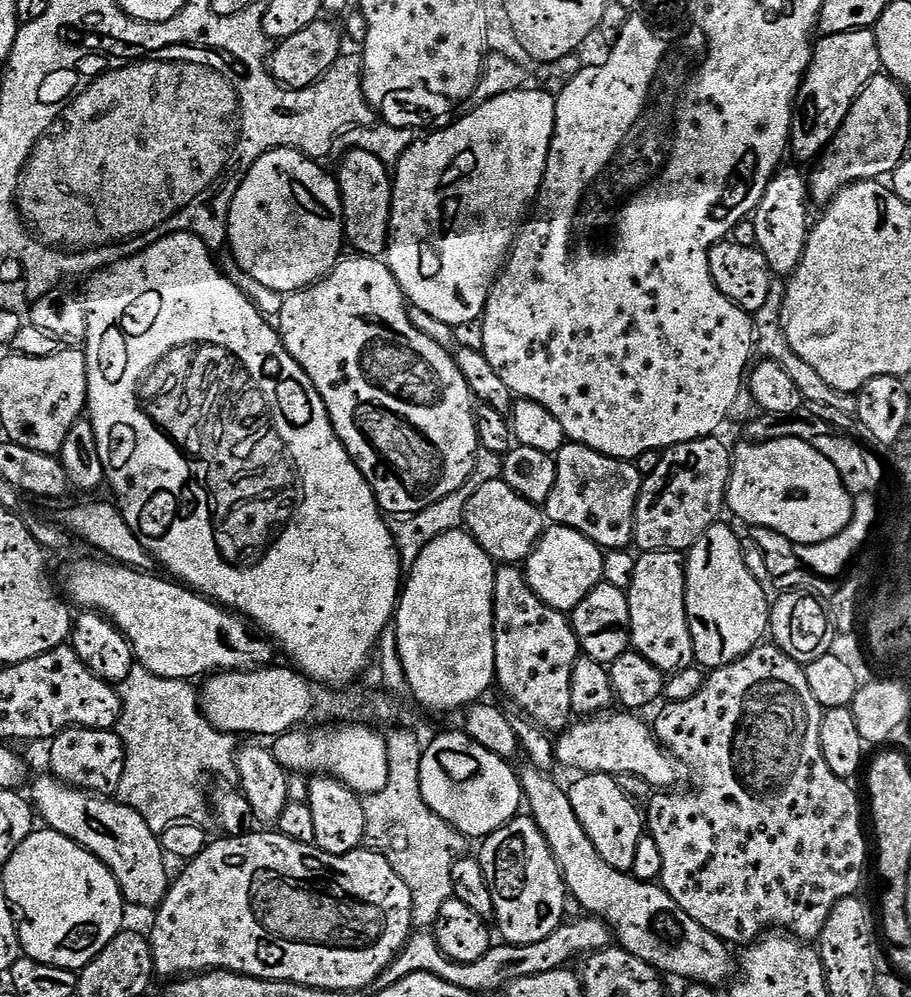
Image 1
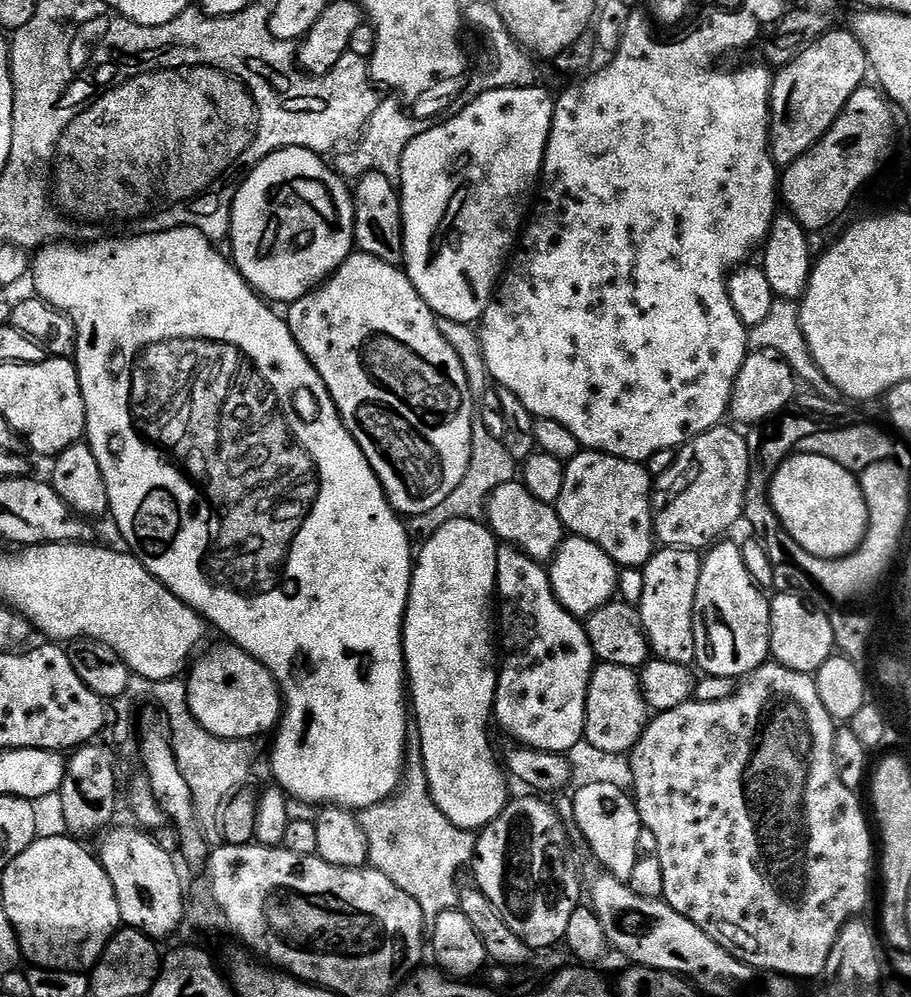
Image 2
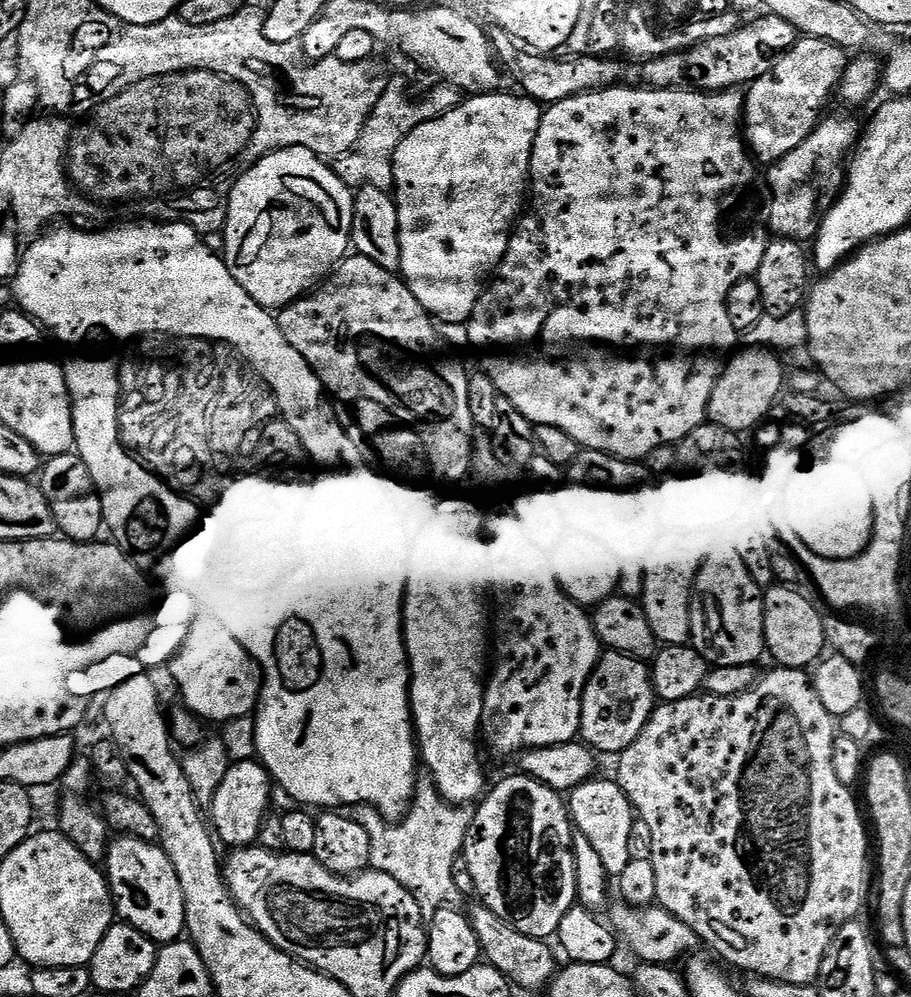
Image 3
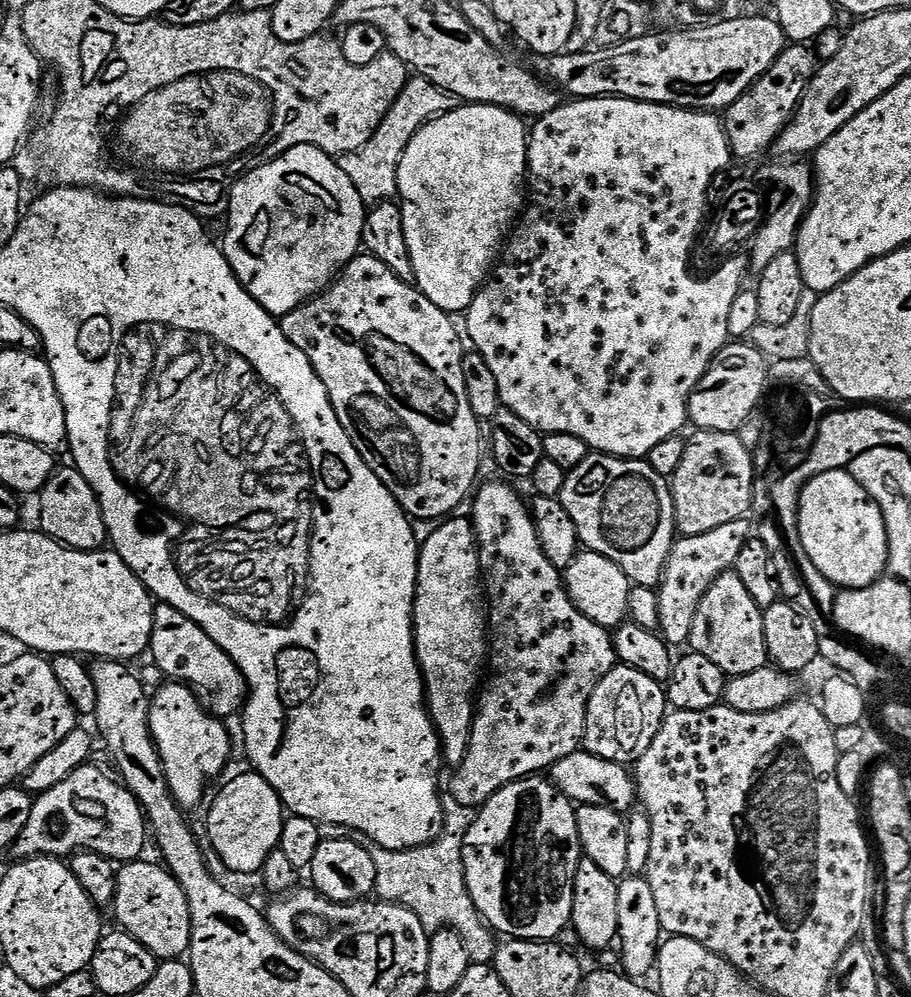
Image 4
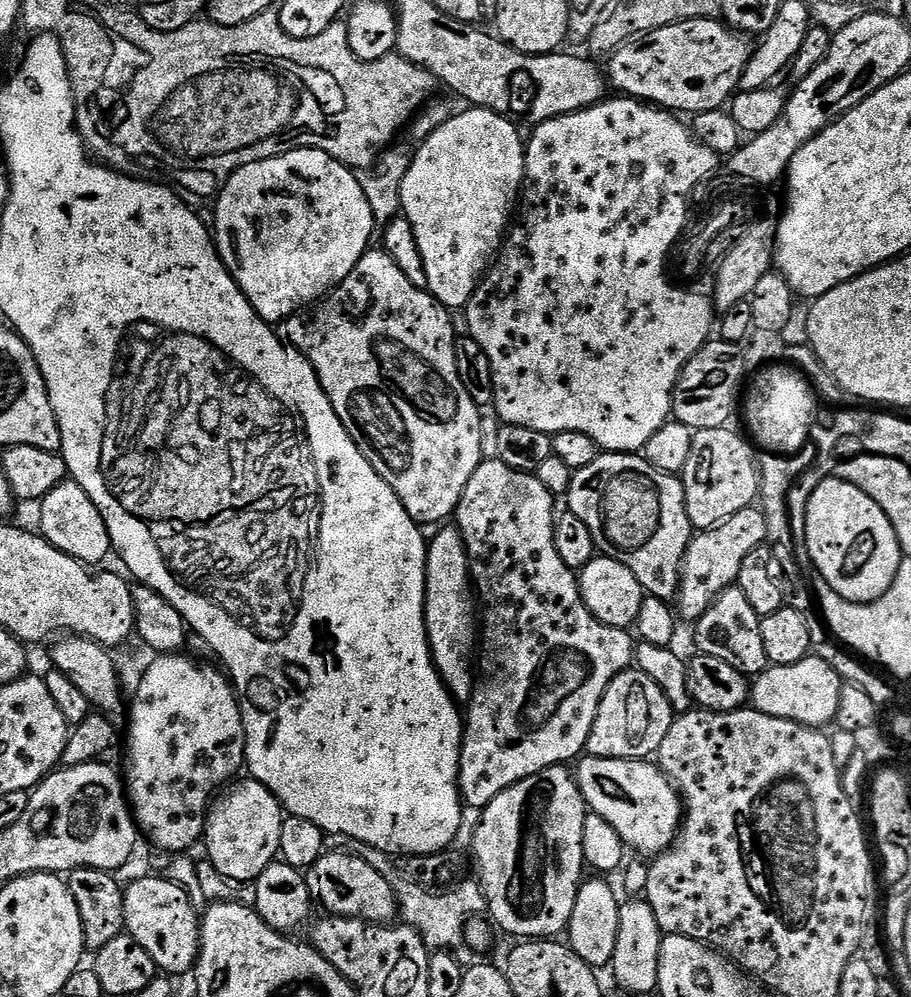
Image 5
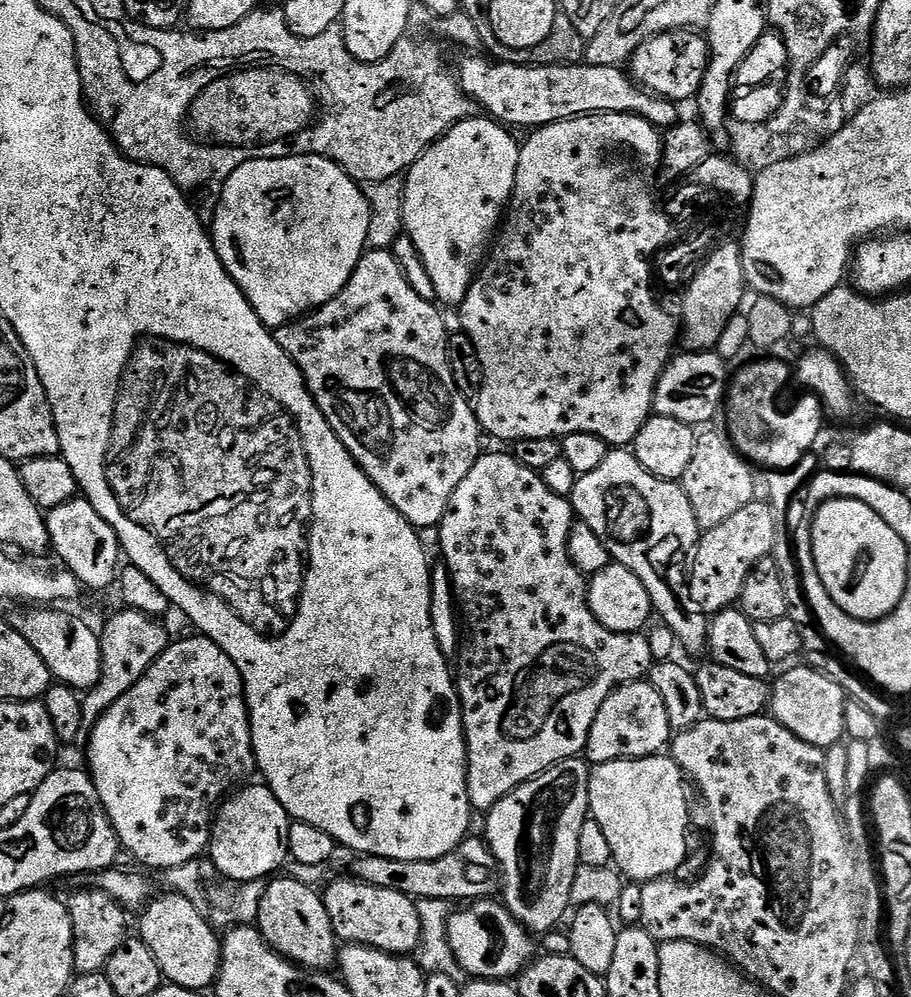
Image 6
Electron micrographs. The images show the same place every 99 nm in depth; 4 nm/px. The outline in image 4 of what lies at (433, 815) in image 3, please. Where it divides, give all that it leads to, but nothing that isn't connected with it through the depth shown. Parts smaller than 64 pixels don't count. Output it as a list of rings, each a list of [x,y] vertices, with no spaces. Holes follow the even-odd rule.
[[[450,794],[443,797],[443,802],[444,830],[431,844],[406,850],[386,850],[373,843],[367,845],[370,858],[374,858],[375,895],[381,901],[400,904],[410,910],[429,934],[443,928],[454,929],[462,942],[466,942],[466,954],[470,954],[473,964],[492,964],[496,958],[498,936],[474,906],[464,877],[462,846],[470,826],[476,821],[476,812],[462,806],[462,802]]]

